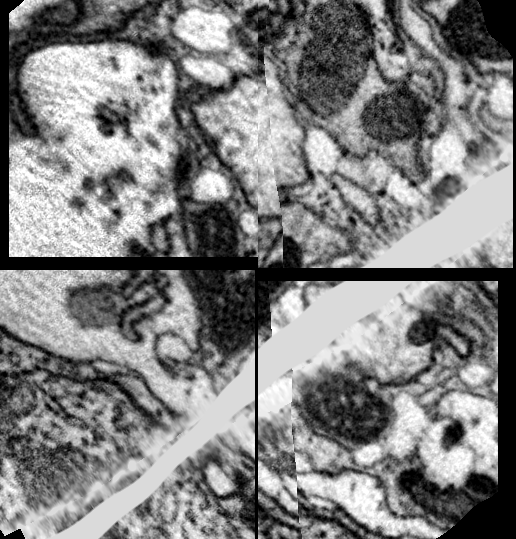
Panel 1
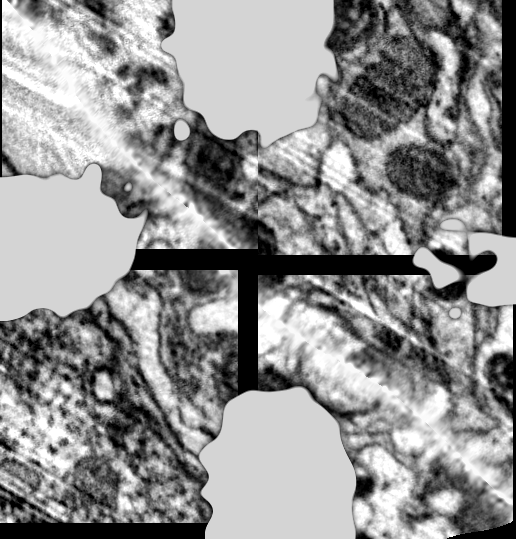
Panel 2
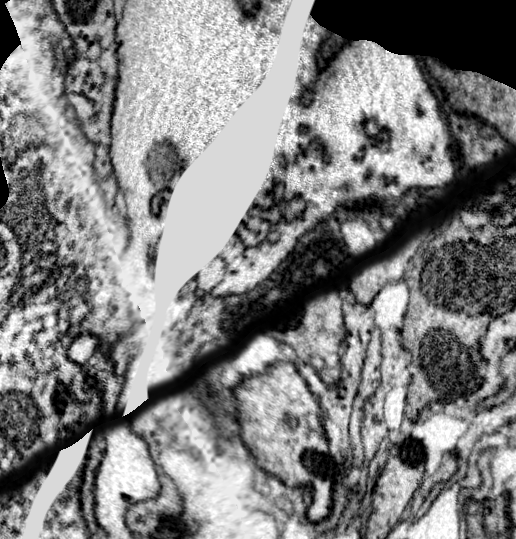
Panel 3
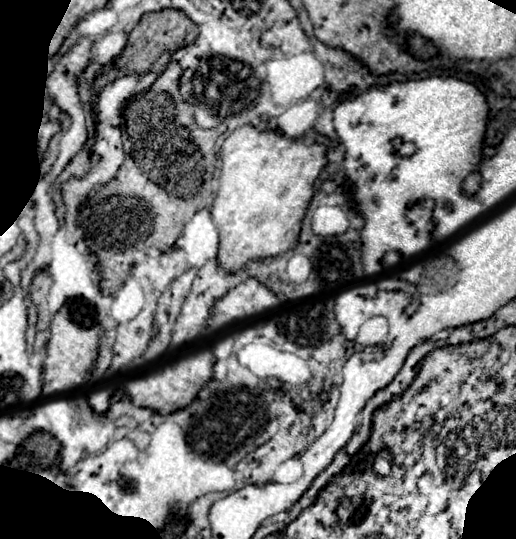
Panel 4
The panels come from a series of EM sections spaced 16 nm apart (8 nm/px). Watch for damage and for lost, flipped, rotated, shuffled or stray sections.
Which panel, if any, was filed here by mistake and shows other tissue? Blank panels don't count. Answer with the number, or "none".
none

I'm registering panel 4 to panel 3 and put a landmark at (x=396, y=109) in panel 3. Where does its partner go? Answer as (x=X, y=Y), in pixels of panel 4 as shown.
(x=409, y=118)

